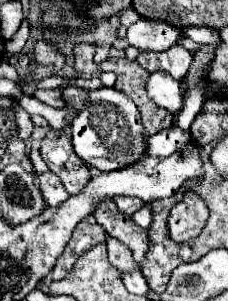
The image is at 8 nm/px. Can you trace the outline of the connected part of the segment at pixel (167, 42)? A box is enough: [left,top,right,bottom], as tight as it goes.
[127,17,181,51]

